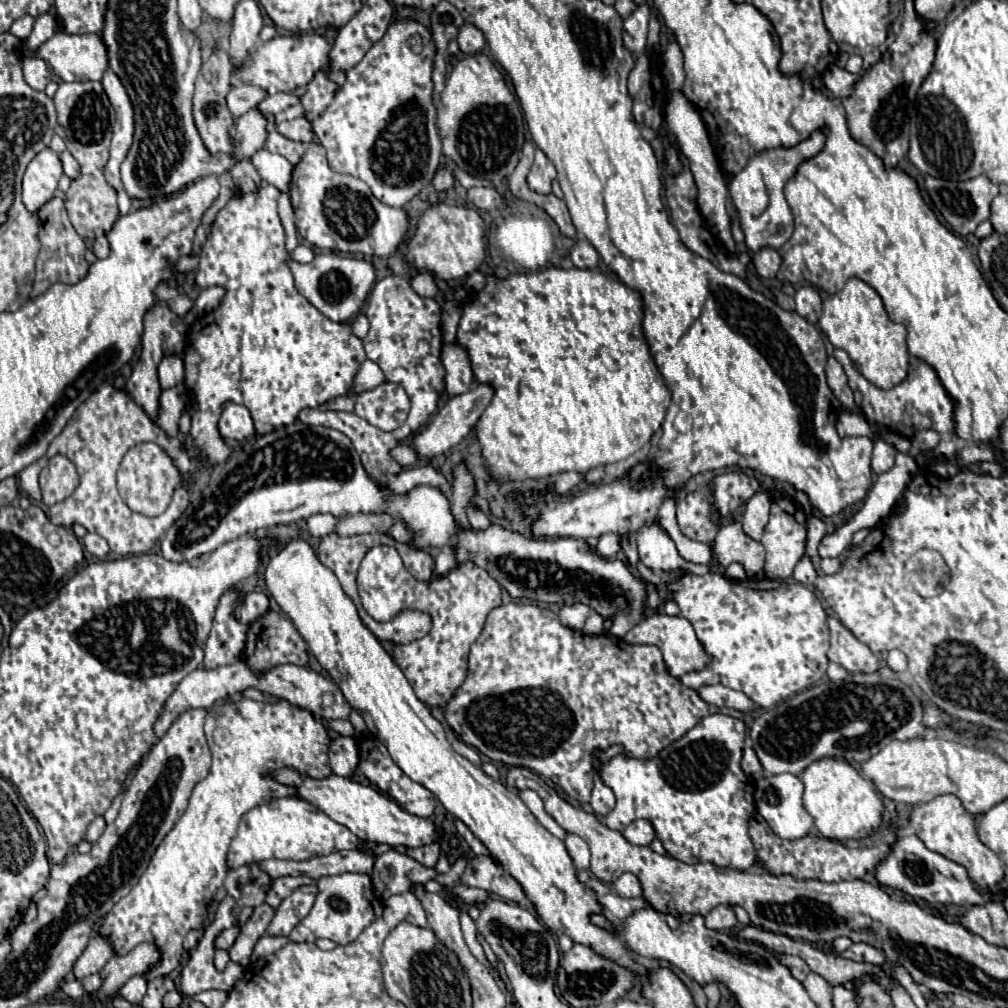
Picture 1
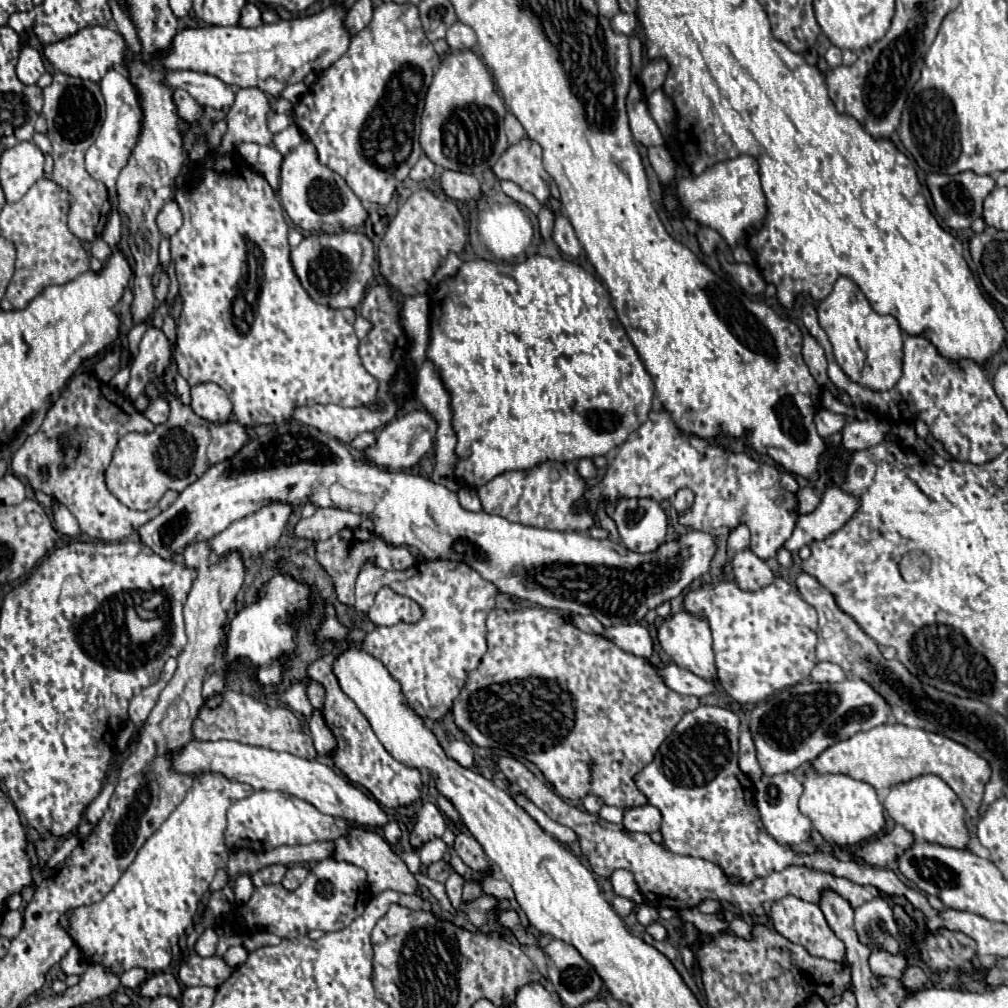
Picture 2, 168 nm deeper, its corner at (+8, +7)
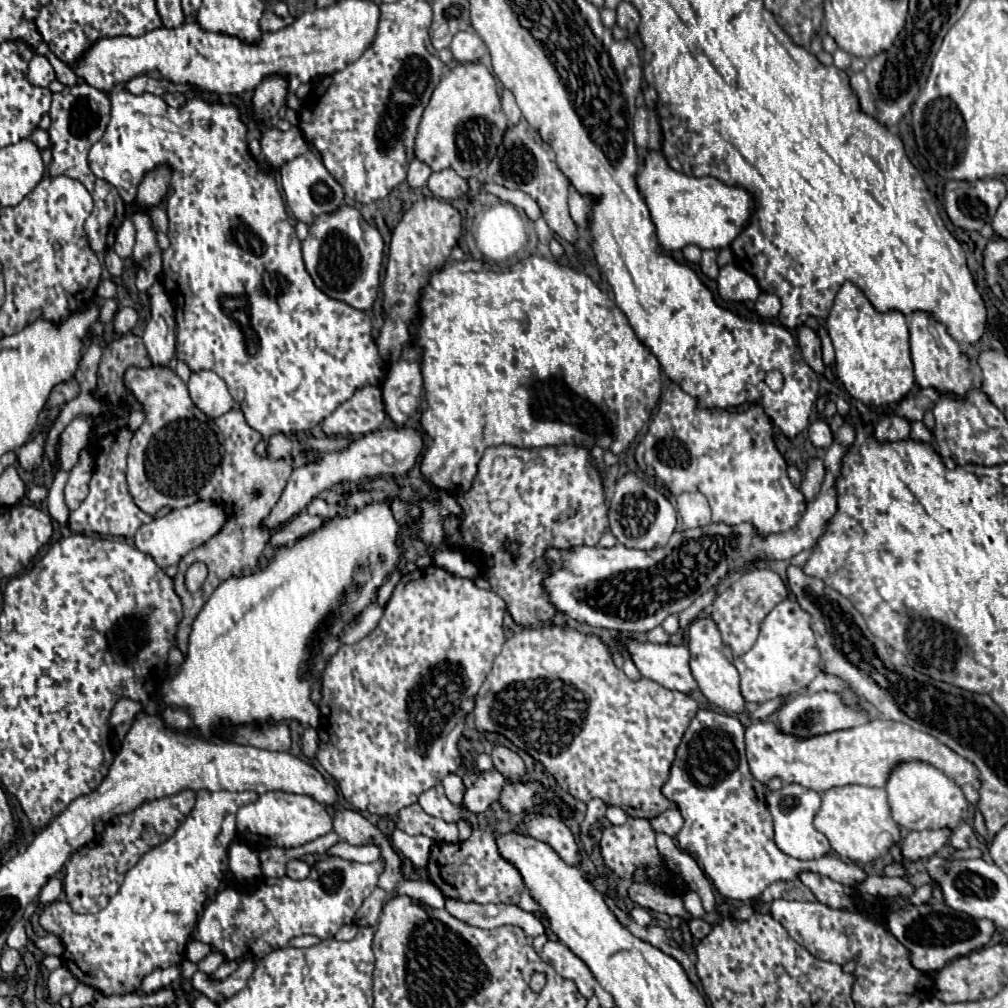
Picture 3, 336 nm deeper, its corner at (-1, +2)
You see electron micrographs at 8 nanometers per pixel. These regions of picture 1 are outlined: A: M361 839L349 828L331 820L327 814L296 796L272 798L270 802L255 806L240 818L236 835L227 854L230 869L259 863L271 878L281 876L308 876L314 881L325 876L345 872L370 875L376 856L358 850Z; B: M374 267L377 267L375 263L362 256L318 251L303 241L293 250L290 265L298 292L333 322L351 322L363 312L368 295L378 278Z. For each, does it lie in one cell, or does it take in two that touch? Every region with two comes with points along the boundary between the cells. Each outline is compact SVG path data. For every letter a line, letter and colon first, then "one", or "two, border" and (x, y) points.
A: two, border (355, 849), (333, 851), (302, 860), (269, 858), (263, 859), (259, 863)
B: two, border (316, 250), (314, 256), (308, 262), (292, 261)

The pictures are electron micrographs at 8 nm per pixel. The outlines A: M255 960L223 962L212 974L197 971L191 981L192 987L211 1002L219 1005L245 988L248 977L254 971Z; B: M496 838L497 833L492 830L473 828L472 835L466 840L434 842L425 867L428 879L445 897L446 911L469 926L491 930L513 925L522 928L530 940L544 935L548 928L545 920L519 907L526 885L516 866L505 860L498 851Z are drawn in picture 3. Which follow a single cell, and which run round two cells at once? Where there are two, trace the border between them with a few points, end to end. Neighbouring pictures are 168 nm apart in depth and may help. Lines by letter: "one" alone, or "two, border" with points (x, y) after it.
A: two, border (241, 961), (224, 979), (212, 979), (209, 974)
B: two, border (445, 899), (451, 897), (462, 901), (475, 901), (478, 903), (491, 902), (518, 905)

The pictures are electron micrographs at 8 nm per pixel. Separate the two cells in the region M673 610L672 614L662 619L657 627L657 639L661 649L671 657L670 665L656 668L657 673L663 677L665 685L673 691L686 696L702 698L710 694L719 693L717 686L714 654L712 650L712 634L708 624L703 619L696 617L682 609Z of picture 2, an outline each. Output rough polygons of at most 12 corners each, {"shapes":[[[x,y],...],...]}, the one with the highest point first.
{"shapes":[[[682,609],[657,627],[673,664],[707,680],[717,669],[708,624]],[[673,663],[656,668],[669,689],[702,698],[720,691]]]}

